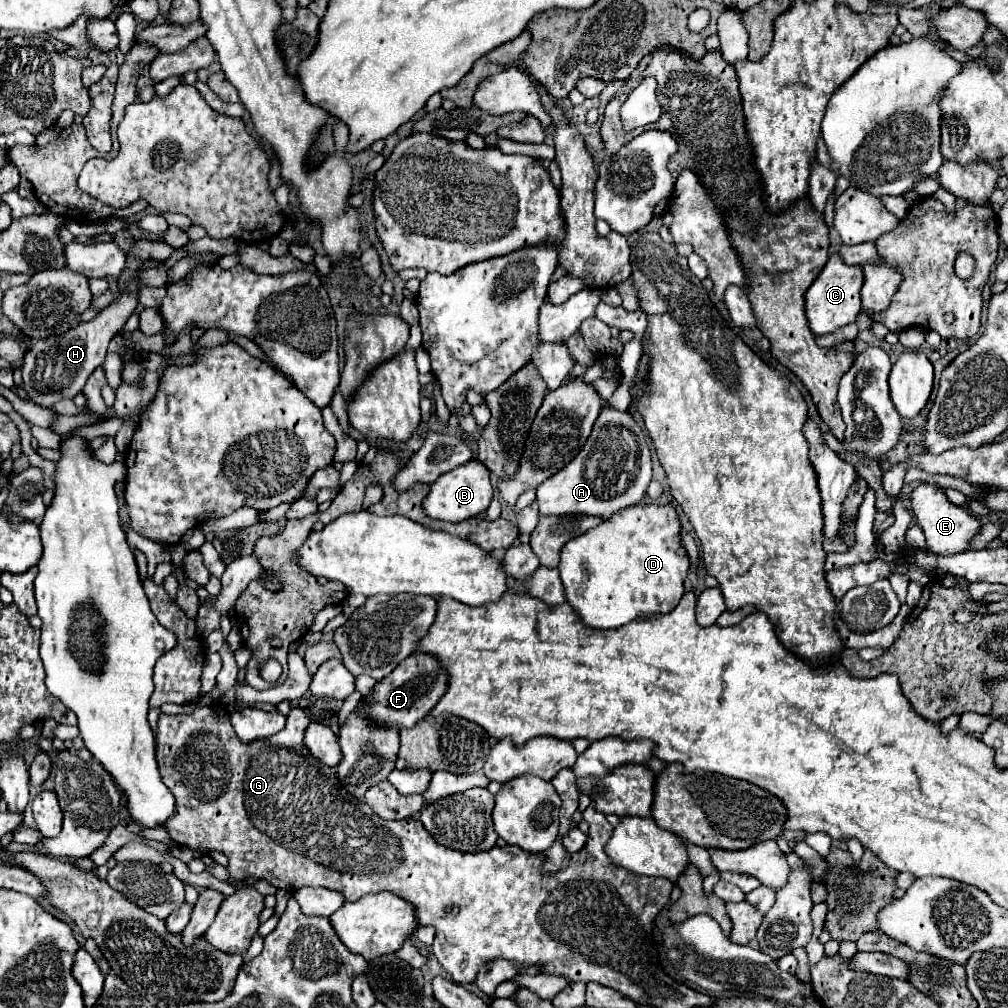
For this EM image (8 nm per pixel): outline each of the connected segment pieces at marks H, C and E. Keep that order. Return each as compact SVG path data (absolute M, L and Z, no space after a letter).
M137 292L133 294L123 294L119 302L109 304L101 314L97 314L93 320L79 324L75 330L69 330L67 334L59 338L47 338L39 340L33 344L25 358L23 358L23 390L27 394L27 400L41 406L41 408L51 408L59 400L73 398L79 394L87 382L87 378L93 374L97 366L103 364L107 346L111 338L121 330L125 320L133 314L133 308L137 304Z
M833 252L829 256L829 262L825 264L825 268L821 270L817 280L811 284L811 288L805 294L805 314L813 334L827 334L849 322L855 322L861 310L859 290L863 286L863 278L865 278L863 270L859 266L845 264L839 252Z
M921 484L913 490L911 512L915 516L915 522L921 526L923 534L925 534L927 550L933 552L933 554L951 556L951 554L957 554L957 552L971 550L973 538L981 532L981 518L969 514L965 506L951 504L947 500L943 488L939 488L937 484Z

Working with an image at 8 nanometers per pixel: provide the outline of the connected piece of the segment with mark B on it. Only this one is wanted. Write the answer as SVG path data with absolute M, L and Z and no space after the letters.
M469 460L467 464L439 476L435 484L431 484L431 490L423 500L423 512L433 520L463 522L467 518L485 512L491 504L491 498L493 498L493 486L489 482L489 470L479 460Z

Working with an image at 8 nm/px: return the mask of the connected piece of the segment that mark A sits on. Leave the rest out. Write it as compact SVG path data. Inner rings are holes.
M603 408L583 450L559 470L559 474L551 476L537 488L535 502L539 506L539 516L587 514L607 520L619 510L639 504L649 482L651 450L643 428L629 412ZM631 438L639 438L639 442L633 442Z

